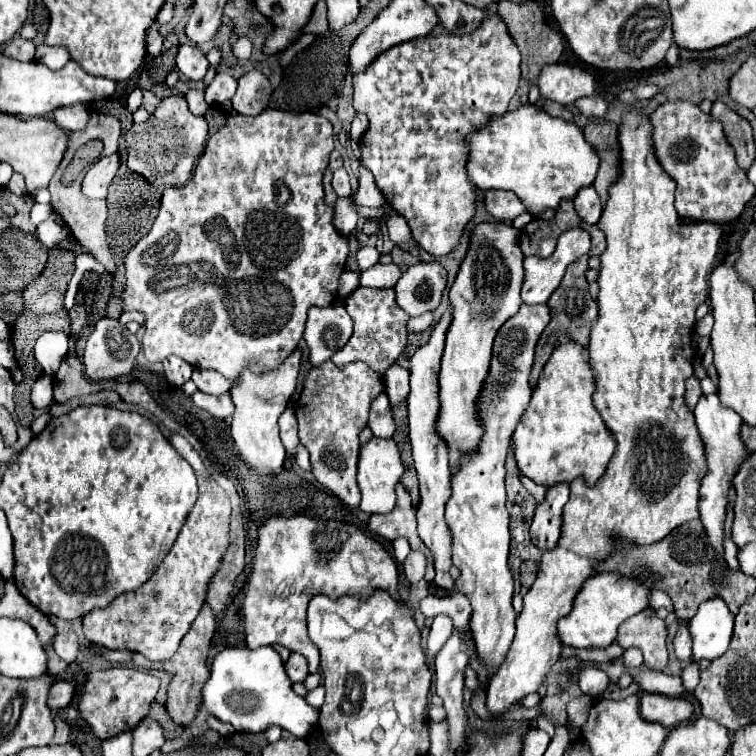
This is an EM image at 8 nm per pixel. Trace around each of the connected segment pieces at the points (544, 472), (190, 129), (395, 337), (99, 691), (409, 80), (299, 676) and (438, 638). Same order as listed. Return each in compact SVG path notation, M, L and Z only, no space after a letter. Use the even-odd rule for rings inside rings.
M579 343L557 347L545 363L531 405L519 419L511 437L521 473L535 483L551 487L561 481L571 483L575 477L585 475L591 485L605 473L615 441L593 405L595 373L591 371L589 347Z
M183 95L161 99L145 123L133 123L133 127L123 135L129 171L143 175L153 187L185 185L191 179L193 167L205 149L205 141L207 123L203 117L189 111L187 99Z
M359 287L347 297L345 307L355 323L353 335L351 335L349 343L331 357L331 361L337 367L345 367L353 361L363 361L375 373L385 373L393 363L397 363L399 355L403 353L403 349L407 345L407 333L409 333L407 331L409 315L403 313L403 309L399 309L394 289ZM361 297L363 297L363 305L361 305Z
M113 667L87 675L87 683L81 691L79 711L91 725L99 739L111 739L119 733L133 731L137 723L147 715L151 701L159 689L159 679L151 673L143 673L133 667Z
M495 13L491 17L485 17L485 21L481 23L481 27L473 33L473 35L467 35L467 37L451 37L450 34L440 34L439 37L419 37L419 39L413 39L413 41L407 41L407 43L401 43L401 45L395 45L391 47L387 53L379 55L371 67L359 75L353 77L353 87L355 87L355 93L353 93L353 107L357 113L365 113L369 117L369 129L365 131L365 135L361 137L361 165L367 167L373 177L375 177L375 185L379 187L379 191L383 193L383 197L387 199L387 203L407 219L409 227L411 227L411 233L413 233L413 239L431 255L435 257L443 257L447 255L459 241L459 235L465 227L465 223L473 217L473 211L475 211L475 187L467 181L467 173L465 173L465 163L467 163L467 147L465 147L465 137L467 133L471 133L471 129L475 127L481 127L489 121L491 115L501 115L507 111L507 105L511 101L511 97L515 95L517 87L519 87L519 79L521 79L521 53L515 45L515 41L511 39L509 31L507 31L507 25L503 23L503 19Z
M291 653L291 657L285 663L285 673L291 681L303 683L303 679L307 677L307 659L299 653Z
M437 615L433 619L433 625L431 625L431 631L429 631L429 639L427 639L427 655L429 655L429 661L443 647L443 643L451 635L451 629L453 629L453 621L447 615Z

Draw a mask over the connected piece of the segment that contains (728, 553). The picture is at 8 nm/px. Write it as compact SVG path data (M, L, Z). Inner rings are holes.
M733 503L727 509L727 521L725 521L725 561L727 565L731 565L733 571L739 571L739 561L737 561L737 549L731 545L731 537L729 537L729 527L731 527L731 519L733 519Z

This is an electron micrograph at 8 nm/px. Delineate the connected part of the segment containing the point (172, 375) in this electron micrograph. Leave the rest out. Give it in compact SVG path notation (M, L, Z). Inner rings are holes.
M169 357L167 361L163 361L163 365L165 365L165 379L171 385L181 387L185 381L191 379L193 367L181 357Z

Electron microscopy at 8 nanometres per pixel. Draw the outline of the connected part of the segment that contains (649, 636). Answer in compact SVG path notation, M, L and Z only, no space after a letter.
M647 607L631 619L623 621L617 633L617 643L623 649L639 647L651 669L663 669L667 665L667 631L665 621L657 617L655 609Z

